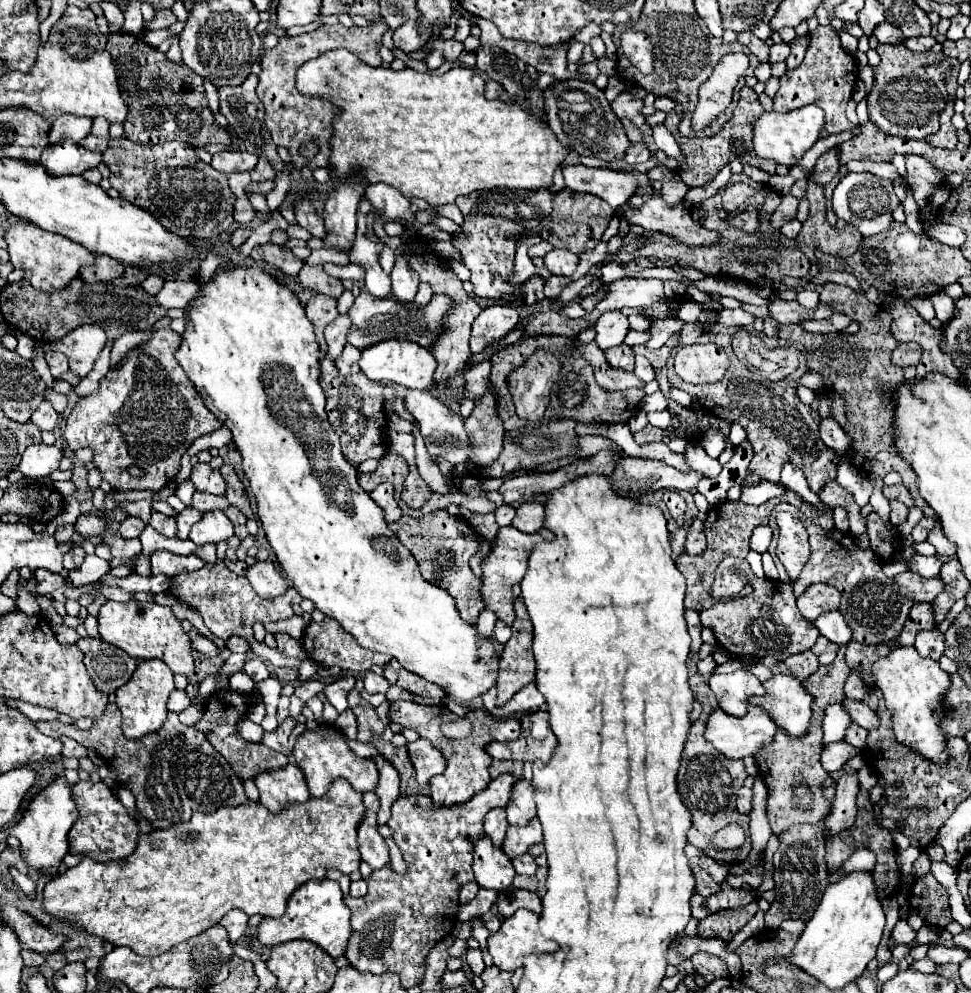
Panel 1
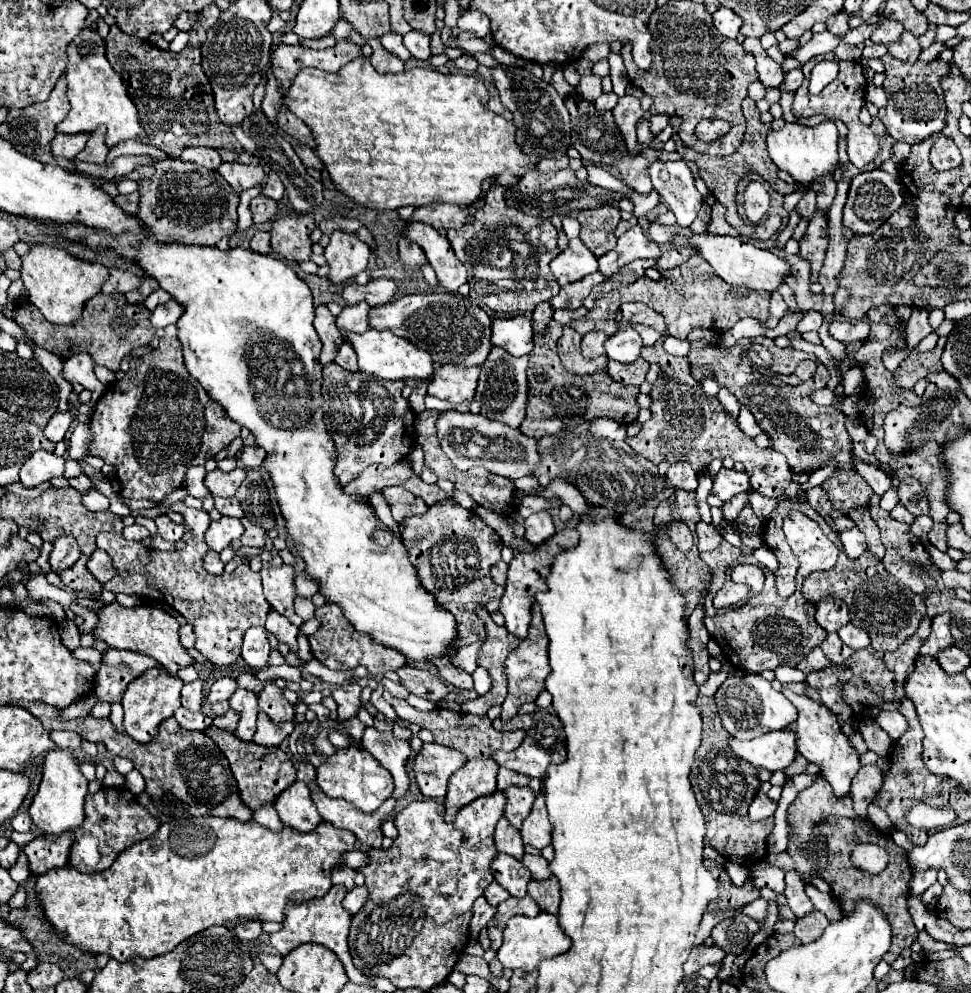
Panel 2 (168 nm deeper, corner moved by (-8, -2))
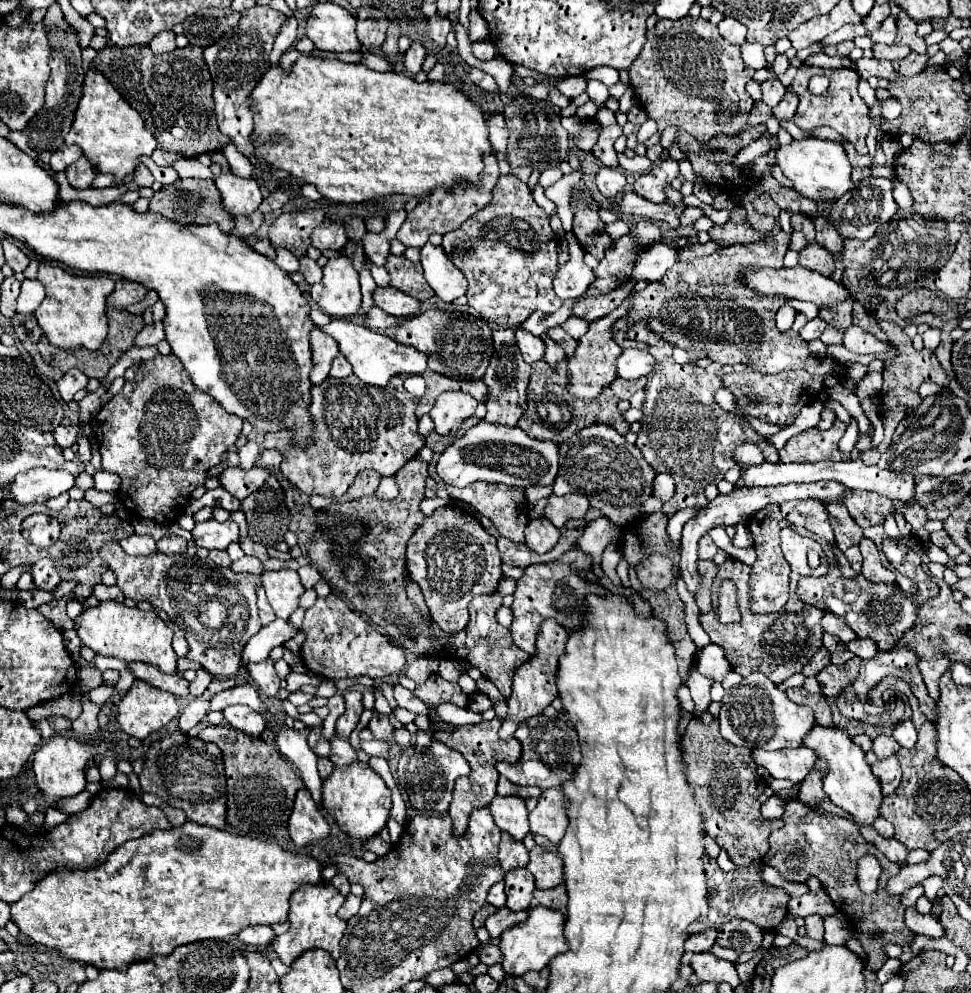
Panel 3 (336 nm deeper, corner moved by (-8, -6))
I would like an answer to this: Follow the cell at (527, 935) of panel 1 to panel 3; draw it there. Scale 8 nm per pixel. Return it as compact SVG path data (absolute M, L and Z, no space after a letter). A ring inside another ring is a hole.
M537 906L537 908L529 908L527 910L527 920L517 924L515 928L509 928L501 940L499 940L499 948L503 952L503 970L509 976L523 976L531 970L543 970L551 958L555 958L561 952L567 952L567 940L563 934L563 926L565 926L565 918L559 910L553 908L545 908L545 906Z

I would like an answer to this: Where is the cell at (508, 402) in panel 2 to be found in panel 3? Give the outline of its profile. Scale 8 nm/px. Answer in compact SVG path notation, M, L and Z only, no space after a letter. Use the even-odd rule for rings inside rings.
M499 328L493 332L493 360L485 374L485 384L489 388L487 394L487 416L485 420L491 424L507 424L515 426L521 414L527 408L527 382L531 376L531 366L523 362L521 352L515 342L515 328Z

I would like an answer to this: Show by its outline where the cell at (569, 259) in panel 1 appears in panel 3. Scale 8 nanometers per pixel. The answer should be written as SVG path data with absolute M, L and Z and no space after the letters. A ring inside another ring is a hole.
M571 232L567 234L567 244L569 244L571 258L567 264L559 266L559 272L553 282L553 290L561 300L575 300L587 292L595 276L593 276L593 270L583 264L585 252Z

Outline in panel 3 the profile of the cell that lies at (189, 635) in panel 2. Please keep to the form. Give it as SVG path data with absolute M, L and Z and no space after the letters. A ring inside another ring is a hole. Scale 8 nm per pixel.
M175 626L173 632L175 632L175 636L173 636L173 650L175 650L175 654L177 654L179 658L183 658L183 656L187 654L187 650L189 650L187 640L185 640L185 634L181 632L179 626Z

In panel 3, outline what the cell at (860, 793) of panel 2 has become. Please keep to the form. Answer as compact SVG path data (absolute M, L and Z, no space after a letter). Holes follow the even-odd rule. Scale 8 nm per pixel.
M891 756L891 758L877 760L871 768L873 768L873 772L879 776L879 780L881 780L883 796L893 794L893 792L897 790L899 782L901 782L901 766L899 766L897 758Z

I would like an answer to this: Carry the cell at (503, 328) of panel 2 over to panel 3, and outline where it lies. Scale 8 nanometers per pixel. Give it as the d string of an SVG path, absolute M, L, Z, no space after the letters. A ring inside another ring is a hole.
M517 328L517 346L521 348L521 354L527 364L533 364L543 358L545 354L545 342L537 336L529 336L529 332Z

